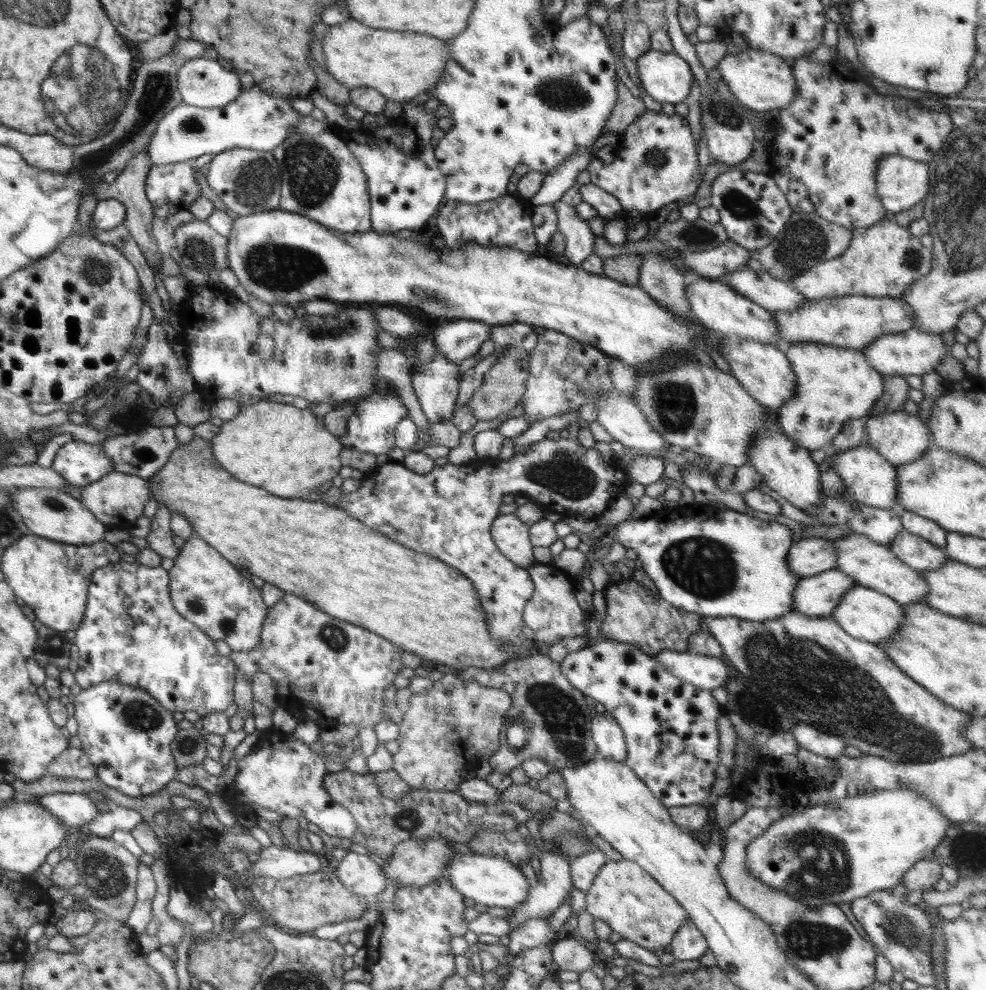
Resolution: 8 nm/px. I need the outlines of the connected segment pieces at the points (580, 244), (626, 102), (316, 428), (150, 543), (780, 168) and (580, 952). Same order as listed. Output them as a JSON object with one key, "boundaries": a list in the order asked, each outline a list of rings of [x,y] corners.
{"boundaries":[[[[560,201],[553,204],[558,213],[557,231],[561,232],[565,238],[563,255],[574,266],[579,266],[593,253],[592,246],[594,246],[595,235],[588,227],[588,223],[579,219],[574,207]]],[[[618,77],[616,81],[617,101],[609,119],[606,121],[604,132],[606,134],[612,132],[621,135],[629,128],[630,123],[634,122],[635,118],[638,118],[639,114],[646,112],[646,108],[642,98],[634,97]]],[[[262,400],[246,406],[234,420],[224,422],[210,443],[217,463],[238,480],[261,486],[274,496],[301,499],[314,492],[322,482],[331,484],[342,467],[338,455],[344,450],[339,438],[326,429],[323,418],[315,416],[310,409]]],[[[160,504],[160,508],[151,518],[151,531],[146,536],[147,548],[160,556],[175,559],[178,549],[174,545],[173,531],[171,530],[171,516],[167,506]]],[[[807,56],[800,57],[793,62],[793,75],[795,76],[795,82],[797,83],[797,94],[786,105],[786,108],[780,110],[779,116],[773,122],[774,140],[770,146],[770,173],[769,176],[774,180],[775,184],[784,193],[784,198],[789,203],[790,209],[793,213],[804,212],[818,214],[820,218],[828,222],[833,222],[836,225],[842,225],[848,230],[865,229],[869,226],[878,224],[880,221],[885,220],[887,211],[878,197],[876,190],[876,170],[878,170],[878,164],[884,160],[884,157],[902,156],[912,158],[912,160],[922,163],[928,163],[933,160],[934,156],[938,153],[938,150],[942,149],[944,140],[948,138],[948,135],[952,133],[955,126],[952,124],[951,116],[948,111],[927,110],[926,107],[917,102],[908,108],[908,116],[906,116],[906,100],[904,98],[892,98],[892,96],[880,96],[878,92],[874,92],[870,88],[870,83],[864,82],[864,76],[860,72],[854,72],[851,69],[847,69],[844,65],[837,61],[831,61],[829,63],[818,62],[809,60]]],[[[572,935],[560,937],[551,945],[551,953],[556,970],[572,970],[581,973],[595,964],[592,951],[576,941]]]]}

